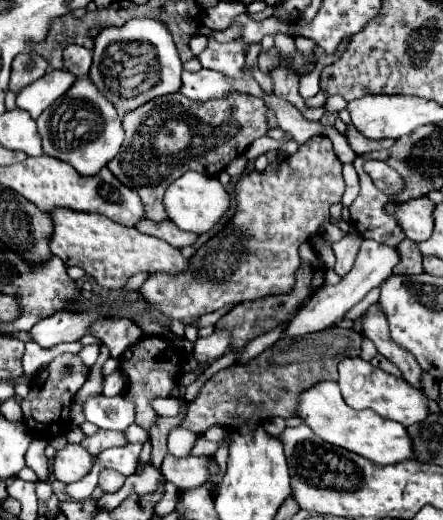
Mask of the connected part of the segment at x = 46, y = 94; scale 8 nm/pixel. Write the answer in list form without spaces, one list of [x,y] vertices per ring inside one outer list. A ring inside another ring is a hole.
[[[53,70],[47,72],[43,78],[31,82],[21,92],[17,92],[17,108],[27,110],[31,118],[39,118],[39,114],[51,106],[61,94],[65,94],[77,78],[67,70]]]

